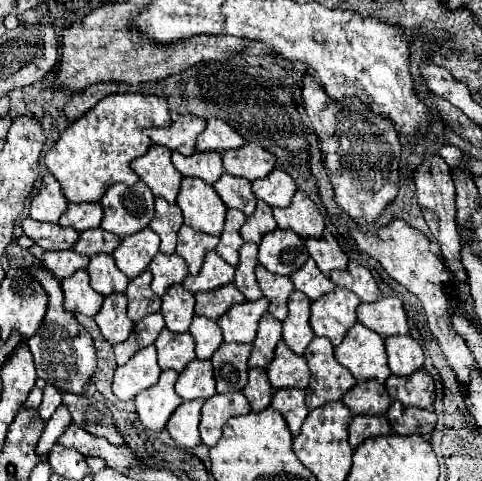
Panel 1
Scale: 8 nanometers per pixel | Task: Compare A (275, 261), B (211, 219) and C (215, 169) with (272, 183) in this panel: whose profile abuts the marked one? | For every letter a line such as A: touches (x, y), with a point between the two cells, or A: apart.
A: apart
B: apart
C: apart

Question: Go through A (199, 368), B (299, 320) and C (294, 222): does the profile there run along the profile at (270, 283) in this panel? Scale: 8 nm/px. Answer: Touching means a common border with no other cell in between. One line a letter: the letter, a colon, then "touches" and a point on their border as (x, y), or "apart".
A: apart
B: touches (287, 306)
C: apart

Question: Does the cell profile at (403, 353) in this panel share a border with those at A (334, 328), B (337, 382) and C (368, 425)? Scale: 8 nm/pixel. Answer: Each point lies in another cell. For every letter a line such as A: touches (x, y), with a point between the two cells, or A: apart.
A: apart
B: apart
C: apart

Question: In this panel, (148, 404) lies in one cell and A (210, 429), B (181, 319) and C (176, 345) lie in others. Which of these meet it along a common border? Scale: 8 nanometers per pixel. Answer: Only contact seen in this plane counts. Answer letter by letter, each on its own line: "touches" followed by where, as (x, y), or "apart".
A: apart
B: apart
C: touches (171, 369)

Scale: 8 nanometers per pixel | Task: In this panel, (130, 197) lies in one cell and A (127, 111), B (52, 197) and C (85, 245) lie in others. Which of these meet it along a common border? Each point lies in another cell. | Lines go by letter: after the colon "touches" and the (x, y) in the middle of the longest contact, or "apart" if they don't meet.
A: touches (116, 183)
B: apart
C: touches (110, 232)

